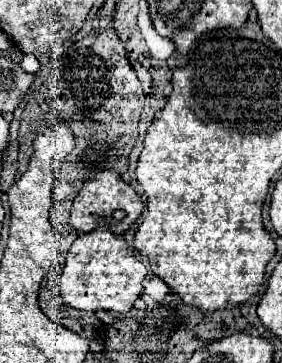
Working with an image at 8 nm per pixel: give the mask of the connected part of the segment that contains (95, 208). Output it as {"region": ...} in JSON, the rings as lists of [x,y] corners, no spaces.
{"region":[[[102,170],[92,180],[84,182],[82,190],[76,194],[70,210],[70,224],[80,232],[92,232],[98,226],[106,226],[112,234],[120,236],[136,222],[142,208],[144,206],[130,184],[126,184],[116,172]]]}

